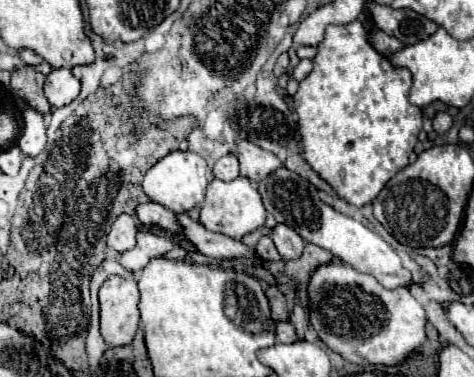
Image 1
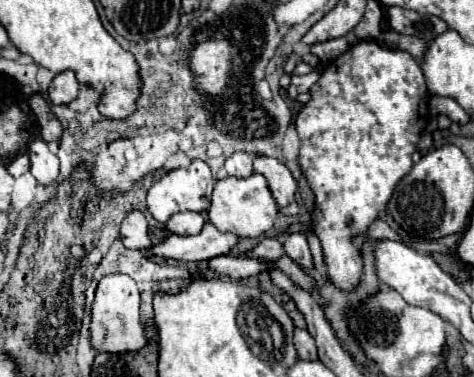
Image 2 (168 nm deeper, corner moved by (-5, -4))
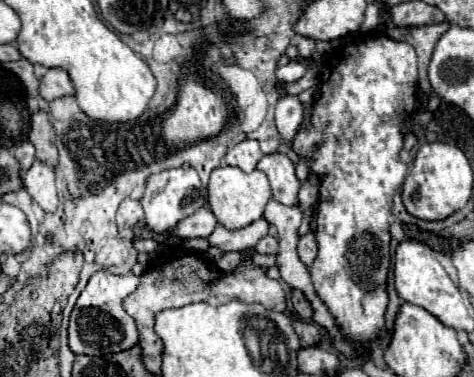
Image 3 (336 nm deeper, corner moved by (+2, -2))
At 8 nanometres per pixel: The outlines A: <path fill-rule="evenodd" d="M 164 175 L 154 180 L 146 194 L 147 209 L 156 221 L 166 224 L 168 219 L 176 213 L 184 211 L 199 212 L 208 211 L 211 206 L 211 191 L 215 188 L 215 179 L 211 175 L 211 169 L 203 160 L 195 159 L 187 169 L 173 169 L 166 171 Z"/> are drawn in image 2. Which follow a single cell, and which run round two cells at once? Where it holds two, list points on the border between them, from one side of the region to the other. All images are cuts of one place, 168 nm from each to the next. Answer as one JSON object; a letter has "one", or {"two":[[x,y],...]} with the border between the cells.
{"A":"one"}

